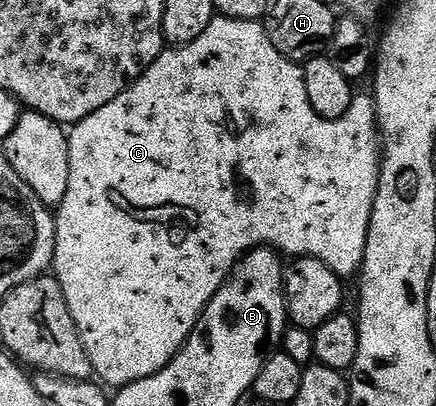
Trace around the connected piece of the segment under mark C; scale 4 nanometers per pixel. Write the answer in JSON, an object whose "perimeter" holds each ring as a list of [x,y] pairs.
{"perimeter":[[[216,17],[208,29],[196,37],[196,41],[187,47],[163,50],[162,56],[135,83],[130,84],[120,98],[69,128],[68,193],[64,193],[64,201],[56,208],[52,274],[60,289],[64,289],[64,301],[68,301],[72,321],[76,321],[76,329],[92,361],[94,375],[107,388],[121,389],[144,377],[152,377],[167,367],[186,344],[208,301],[212,301],[214,294],[230,278],[239,259],[256,247],[268,247],[283,256],[324,261],[332,273],[343,277],[357,276],[361,272],[380,170],[378,116],[372,113],[369,98],[358,97],[343,119],[322,119],[308,101],[302,72],[299,64],[286,59],[276,45],[272,45],[269,30],[261,22]]]}

